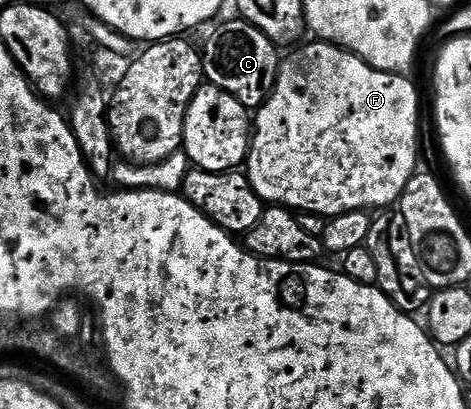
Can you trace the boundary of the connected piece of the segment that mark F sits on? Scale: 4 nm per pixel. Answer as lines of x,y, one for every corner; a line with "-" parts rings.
322,41
304,42
291,56
284,58
279,65
274,91
263,106
254,112
251,150
247,153
245,174
253,189
263,198
264,204
278,205
296,213
308,211
311,215
330,217
342,211
367,211
371,207
387,209
398,204
403,198
405,185
417,174
419,163
419,91
407,80
406,74
390,75
388,71
378,71
370,67
364,59
358,59
351,51
336,47
334,43

